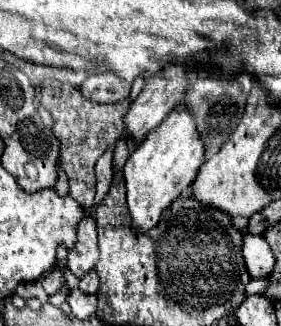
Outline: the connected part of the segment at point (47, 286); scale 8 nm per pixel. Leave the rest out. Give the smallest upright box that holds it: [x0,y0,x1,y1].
[41,269,69,295]

